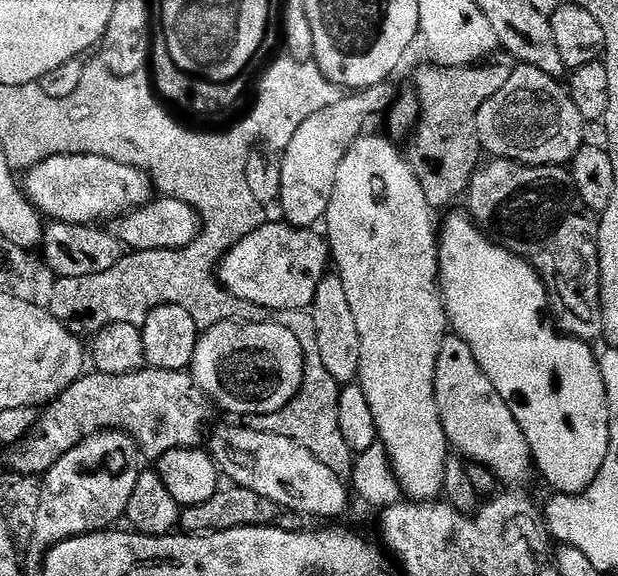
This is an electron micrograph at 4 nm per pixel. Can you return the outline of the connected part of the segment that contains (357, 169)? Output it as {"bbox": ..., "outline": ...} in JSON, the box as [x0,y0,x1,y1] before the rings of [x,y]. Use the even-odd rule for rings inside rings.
{"bbox":[326,134,450,502],"outline":[[[364,134],[356,139],[341,165],[326,215],[326,239],[331,259],[340,269],[338,275],[354,310],[360,339],[358,383],[370,404],[379,443],[387,452],[400,491],[409,501],[432,502],[445,491],[450,463],[450,445],[438,414],[434,390],[436,359],[444,337],[449,335],[444,295],[440,292],[440,250],[438,224],[432,221],[434,210],[422,194],[416,168],[391,144],[387,135]]]}

